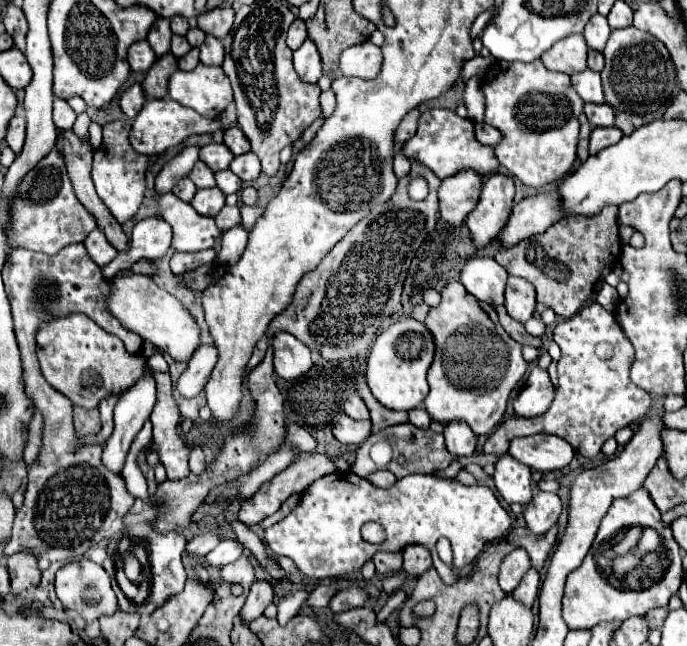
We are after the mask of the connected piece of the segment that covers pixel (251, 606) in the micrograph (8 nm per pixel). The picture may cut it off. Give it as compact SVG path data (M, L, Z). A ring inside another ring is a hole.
M255 580L251 590L249 590L249 594L247 594L247 602L245 602L243 610L241 610L241 618L245 622L255 620L257 616L263 614L265 606L269 602L273 602L273 598L275 598L273 584L269 580Z

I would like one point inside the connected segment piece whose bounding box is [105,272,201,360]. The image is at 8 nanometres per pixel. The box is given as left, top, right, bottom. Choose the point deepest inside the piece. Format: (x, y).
(136, 301)

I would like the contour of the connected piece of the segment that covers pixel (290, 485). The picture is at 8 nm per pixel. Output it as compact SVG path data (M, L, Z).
M307 454L307 456L301 456L301 458L297 458L297 460L293 460L291 464L289 464L289 468L285 468L281 474L277 474L273 480L269 480L269 482L265 482L261 488L259 488L259 492L251 498L251 500L247 500L245 504L243 504L243 508L241 508L241 512L239 512L239 520L243 522L243 524L247 524L247 526L253 526L253 524L257 524L257 522L261 522L263 518L267 518L267 516L271 516L273 512L277 512L279 510L279 506L291 496L291 494L301 494L309 484L313 484L317 478L321 478L321 476L327 476L327 474L333 474L337 468L335 468L335 464L331 462L331 458L327 458L327 456L323 456L323 454Z

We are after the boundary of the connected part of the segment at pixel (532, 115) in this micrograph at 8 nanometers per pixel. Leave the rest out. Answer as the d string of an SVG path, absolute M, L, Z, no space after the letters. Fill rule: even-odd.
M535 60L531 64L495 62L485 74L481 90L485 94L485 122L495 126L503 134L501 144L495 146L495 154L501 166L505 166L511 176L515 176L525 186L543 188L551 182L559 182L571 172L577 160L577 138L579 138L577 116L583 112L583 100L573 90L567 74L549 72L541 64L541 60Z

